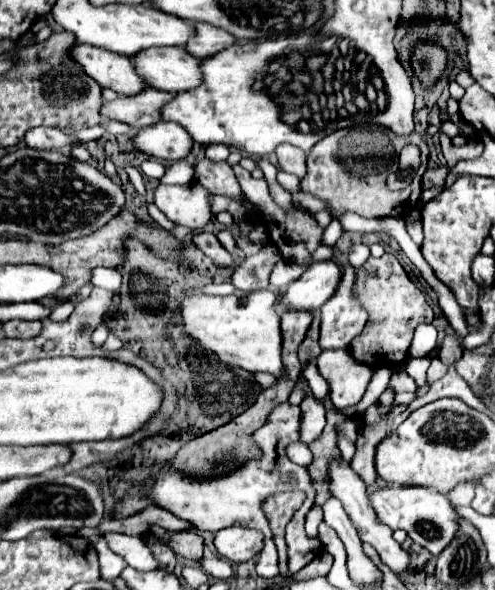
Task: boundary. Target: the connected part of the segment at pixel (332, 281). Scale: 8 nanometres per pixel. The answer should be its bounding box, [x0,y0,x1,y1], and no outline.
[283,260,341,310]

